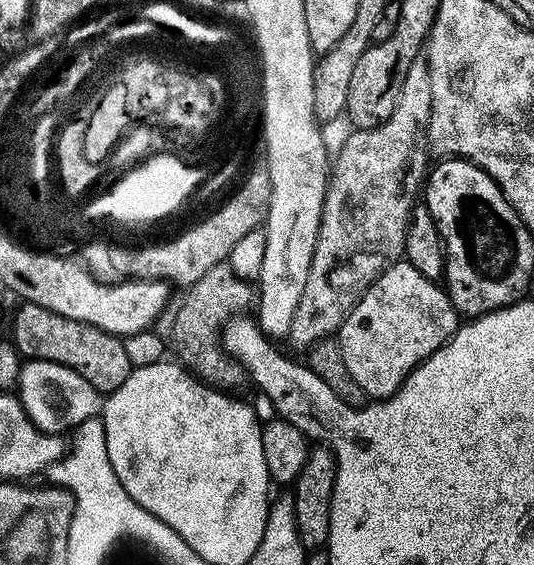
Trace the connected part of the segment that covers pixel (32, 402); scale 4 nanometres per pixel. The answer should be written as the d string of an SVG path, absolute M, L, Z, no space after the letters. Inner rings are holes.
M29 359L21 366L18 398L32 424L48 435L60 435L67 427L75 428L82 420L101 414L101 392L96 391L86 377L74 373L74 369L54 361Z

